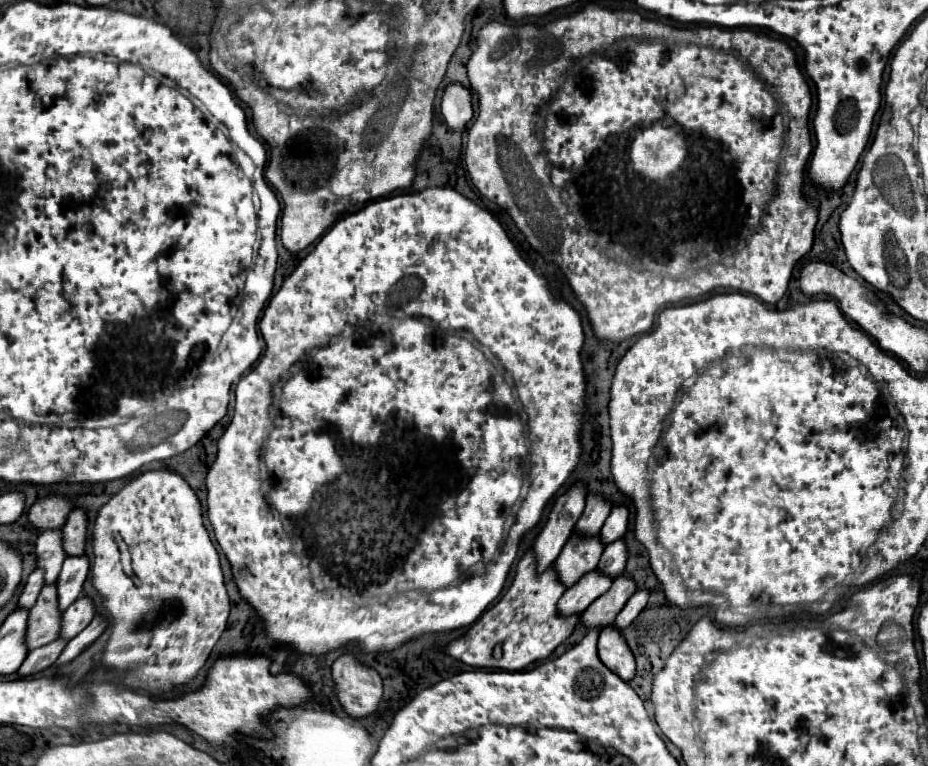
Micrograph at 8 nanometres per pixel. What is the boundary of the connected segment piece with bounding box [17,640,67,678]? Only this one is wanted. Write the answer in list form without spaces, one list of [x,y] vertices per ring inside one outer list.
[[[55,640],[55,642],[47,644],[47,646],[41,646],[41,648],[37,648],[37,650],[31,650],[31,652],[27,654],[23,666],[17,670],[17,676],[27,678],[27,676],[33,676],[33,674],[43,672],[45,668],[49,668],[49,666],[55,662],[57,654],[61,654],[61,650],[63,650],[65,644],[67,644],[67,642]]]

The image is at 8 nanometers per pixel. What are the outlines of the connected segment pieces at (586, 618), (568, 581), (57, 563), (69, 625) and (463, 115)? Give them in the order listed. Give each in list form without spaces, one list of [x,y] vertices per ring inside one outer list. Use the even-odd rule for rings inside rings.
[[[617,578],[613,582],[613,586],[599,596],[583,614],[581,614],[581,624],[587,630],[593,628],[607,628],[613,626],[615,616],[621,612],[621,608],[625,606],[625,602],[629,600],[629,596],[637,590],[637,584],[631,578]]]
[[[599,536],[595,538],[569,538],[567,546],[561,550],[559,558],[555,560],[557,578],[563,586],[571,588],[577,584],[587,572],[595,570],[603,552],[603,544]]]
[[[59,530],[51,534],[39,534],[35,542],[35,556],[37,568],[45,570],[45,584],[55,584],[65,560],[63,546],[59,546]]]
[[[89,598],[75,600],[61,614],[61,632],[59,632],[59,638],[61,640],[75,638],[83,628],[89,626],[89,622],[93,620],[93,616],[95,616],[95,612],[93,612],[93,604],[91,604]]]
[[[451,82],[445,88],[445,96],[441,102],[441,116],[451,130],[463,128],[473,118],[471,108],[471,92],[457,82]]]

